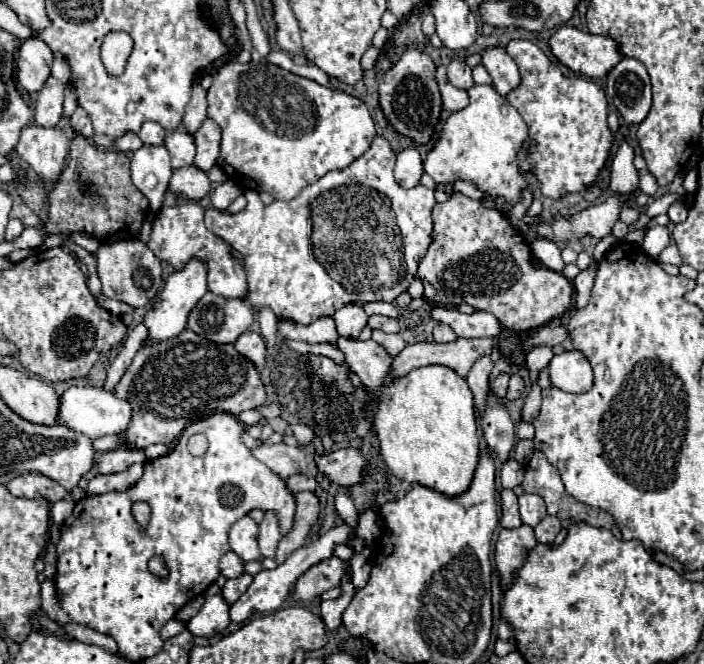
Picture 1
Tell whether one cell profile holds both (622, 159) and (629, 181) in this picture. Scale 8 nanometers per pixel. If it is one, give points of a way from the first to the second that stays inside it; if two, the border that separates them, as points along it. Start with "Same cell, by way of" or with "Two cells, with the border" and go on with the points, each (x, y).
Same cell, by way of (621, 171)

